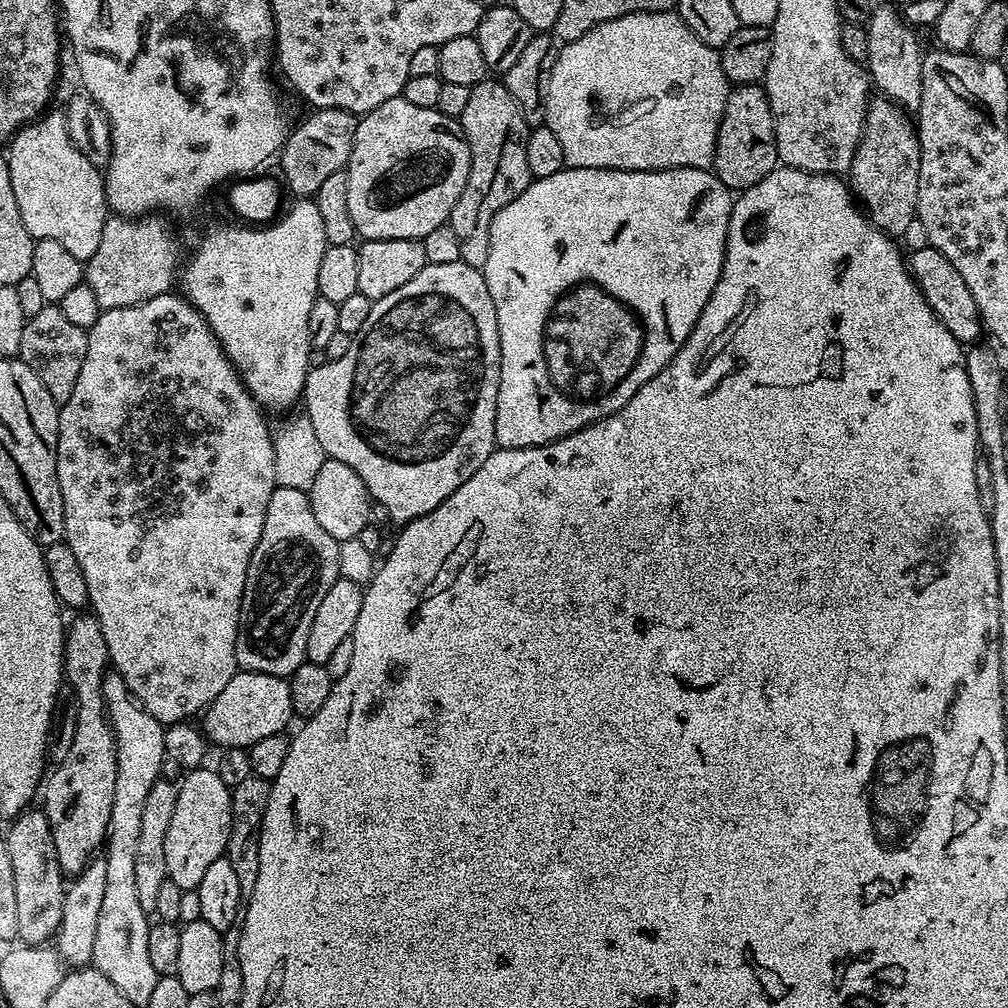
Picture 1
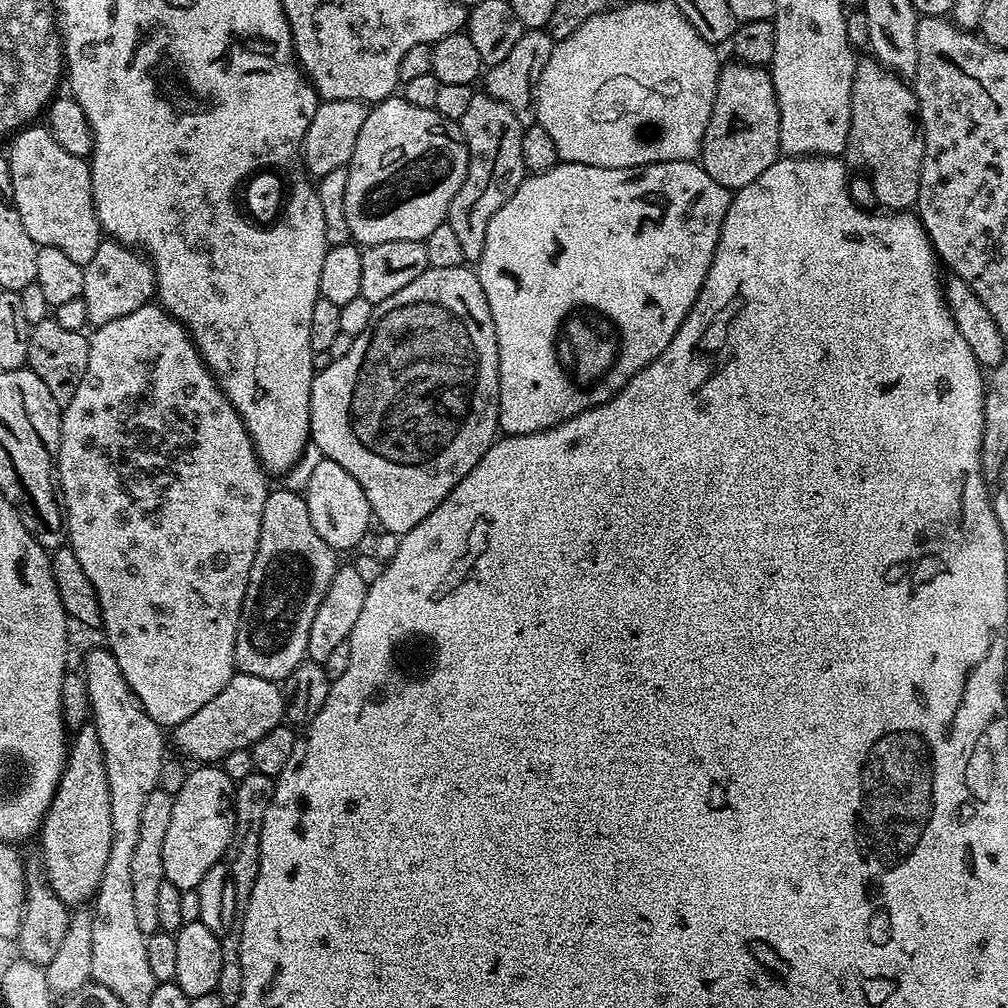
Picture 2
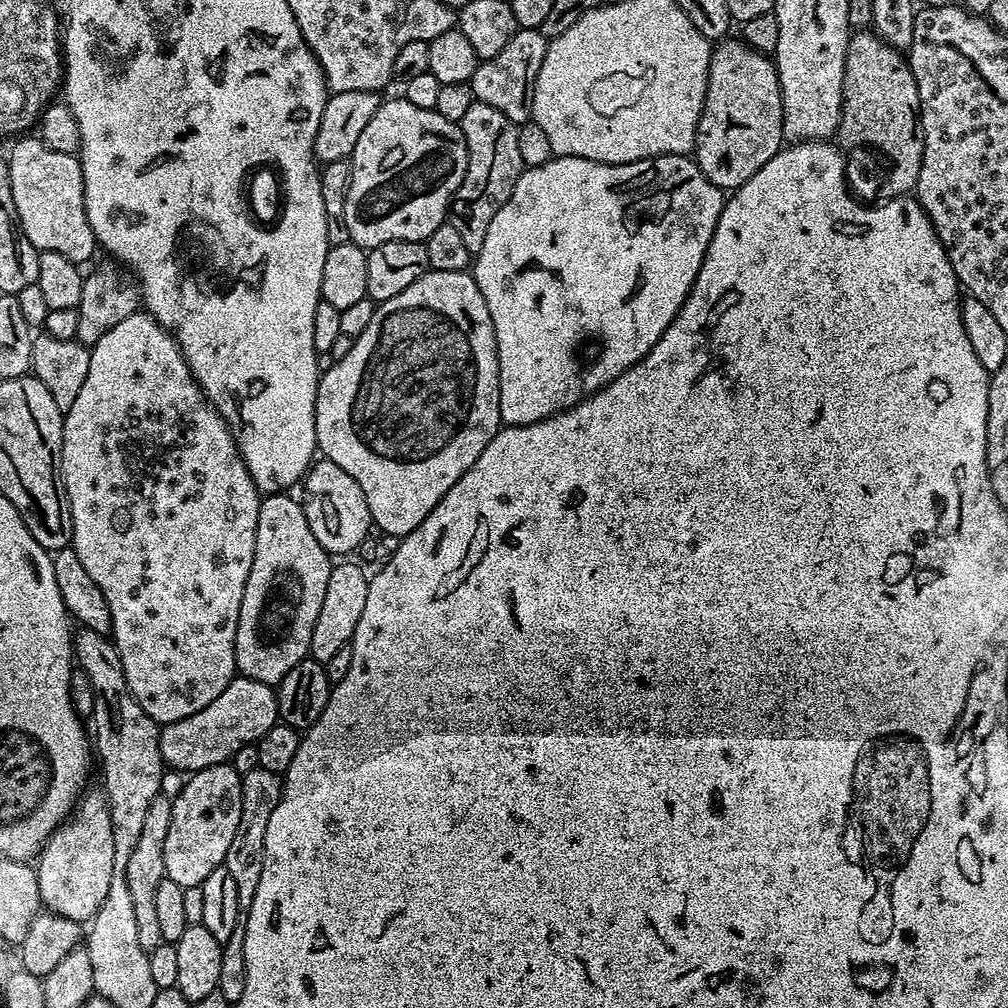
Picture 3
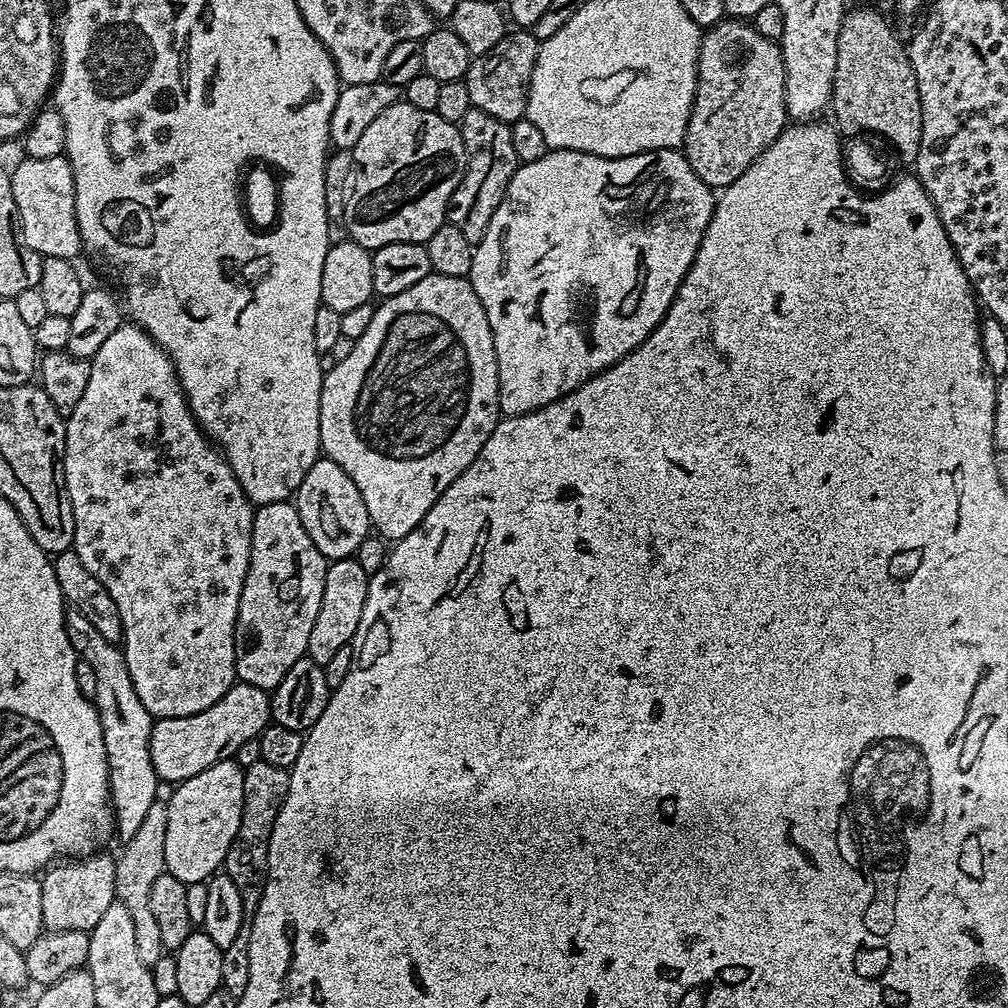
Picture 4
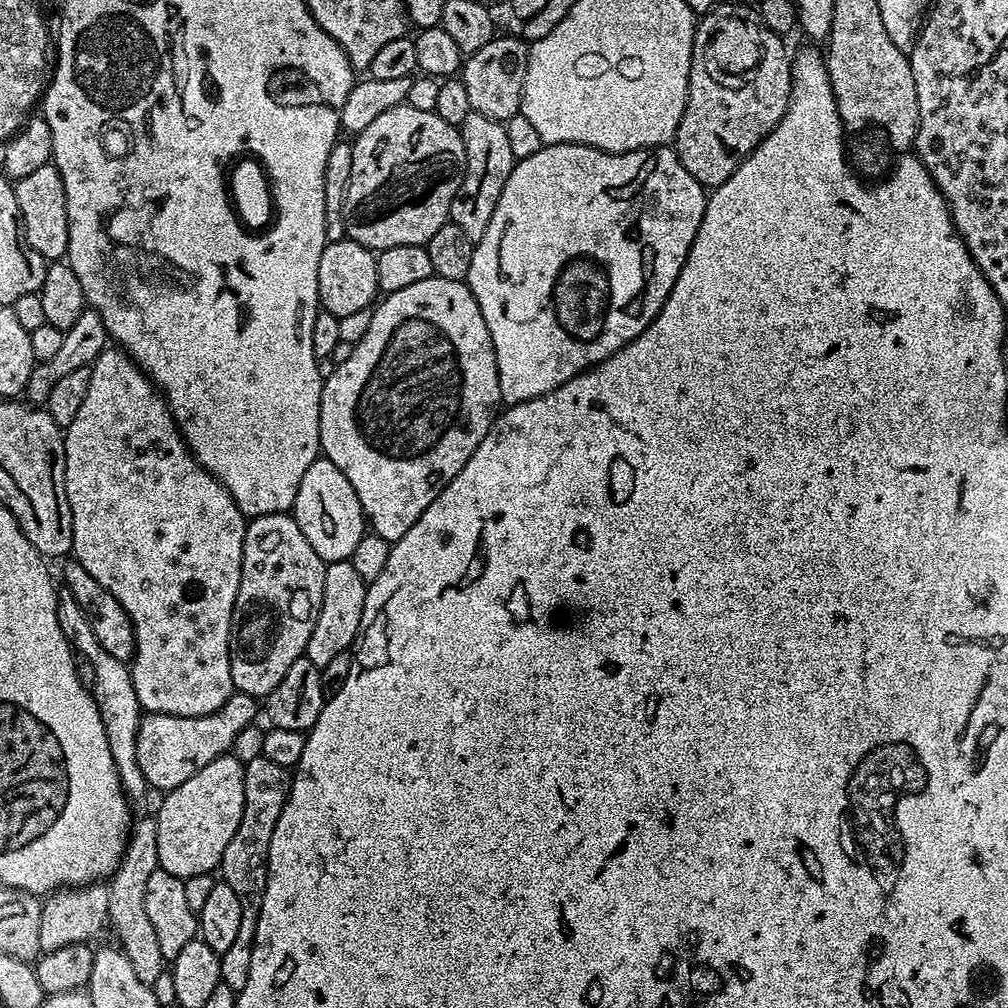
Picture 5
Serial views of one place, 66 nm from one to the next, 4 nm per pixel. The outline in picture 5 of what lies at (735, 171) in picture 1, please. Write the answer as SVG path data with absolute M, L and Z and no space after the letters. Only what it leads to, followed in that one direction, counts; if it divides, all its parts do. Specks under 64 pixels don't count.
M720 2L715 8L711 8L710 11L699 17L694 34L692 61L690 62L690 86L686 98L686 110L682 114L682 122L678 122L674 151L676 157L682 162L682 166L686 166L688 173L699 184L703 184L705 189L711 190L717 188L722 182L726 182L726 178L730 178L730 174L734 174L734 170L738 170L740 163L776 129L778 122L786 114L788 103L792 97L792 56L790 51L788 52L787 46L784 45L784 40L785 37L781 33L770 30L764 25L764 19L753 5L751 8L748 4L724 4L724 2Z

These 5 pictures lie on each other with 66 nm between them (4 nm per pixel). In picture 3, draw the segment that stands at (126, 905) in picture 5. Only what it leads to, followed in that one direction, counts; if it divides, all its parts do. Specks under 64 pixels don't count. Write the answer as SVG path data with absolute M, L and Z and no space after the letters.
M161 794L150 802L146 810L146 818L142 825L142 835L130 854L130 862L126 862L126 886L130 889L130 899L134 901L134 919L138 922L138 942L145 950L157 948L162 943L162 929L158 923L154 907L154 893L158 891L158 882L165 880L164 847L166 833L170 830L170 814L173 797Z

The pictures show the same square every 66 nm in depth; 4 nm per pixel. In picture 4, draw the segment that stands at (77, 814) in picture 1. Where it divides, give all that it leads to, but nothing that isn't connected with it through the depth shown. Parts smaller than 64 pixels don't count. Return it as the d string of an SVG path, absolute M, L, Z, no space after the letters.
M88 854L83 858L64 858L53 863L43 873L40 885L42 886L42 918L47 931L61 932L62 930L82 930L91 933L94 926L102 919L102 914L111 904L117 903L116 899L116 861L110 855L96 856Z

